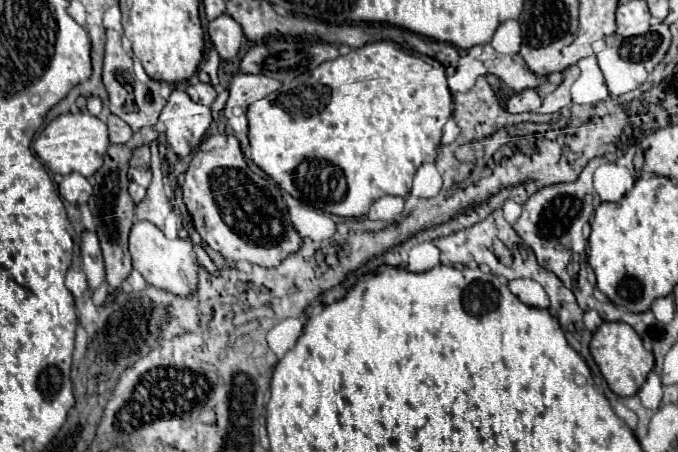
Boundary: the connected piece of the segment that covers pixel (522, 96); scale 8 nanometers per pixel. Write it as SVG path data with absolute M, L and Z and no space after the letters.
M524 90L520 94L514 94L508 104L506 104L506 110L510 114L520 114L520 112L534 112L538 110L542 104L542 98L536 94L536 90Z

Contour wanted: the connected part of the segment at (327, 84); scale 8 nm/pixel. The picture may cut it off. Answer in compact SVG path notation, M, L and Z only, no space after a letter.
M372 42L362 48L352 50L346 56L340 56L336 60L336 66L332 62L322 62L314 72L308 72L298 78L298 86L294 88L280 88L266 98L254 102L248 106L248 138L250 138L250 160L262 168L282 190L286 190L290 196L296 200L310 204L312 208L318 208L328 214L336 216L366 216L372 202L376 202L380 196L406 196L412 190L412 178L416 170L424 162L434 162L436 152L440 146L440 136L442 136L442 126L448 122L452 116L452 96L446 84L446 74L440 62L428 56L416 56L404 52L396 42Z

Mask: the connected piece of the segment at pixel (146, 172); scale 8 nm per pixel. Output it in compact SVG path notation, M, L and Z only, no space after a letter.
M144 144L132 152L130 166L128 166L128 184L130 184L130 196L134 202L140 202L144 198L150 180L152 180L152 176L150 176L150 150Z

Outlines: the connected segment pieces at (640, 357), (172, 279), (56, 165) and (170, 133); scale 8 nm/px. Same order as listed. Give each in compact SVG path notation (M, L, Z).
M602 322L592 334L590 354L592 354L594 362L598 364L610 390L618 396L634 396L638 392L638 388L644 384L648 372L654 368L654 356L650 352L646 352L646 348L642 346L642 340L634 332L634 328L630 328L628 324L622 324L622 322Z
M134 222L130 232L130 254L134 262L134 270L138 270L146 284L166 290L174 296L190 296L190 292L198 284L198 260L192 252L190 238L166 238L160 228L150 222Z
M88 112L58 116L34 140L34 152L38 154L38 158L46 164L46 168L50 172L62 174L62 176L66 176L70 172L80 172L86 178L94 176L102 168L108 146L110 146L110 142L108 142L106 124Z
M172 90L158 118L166 126L166 142L178 158L190 156L198 148L212 124L208 106L192 102L184 90Z

